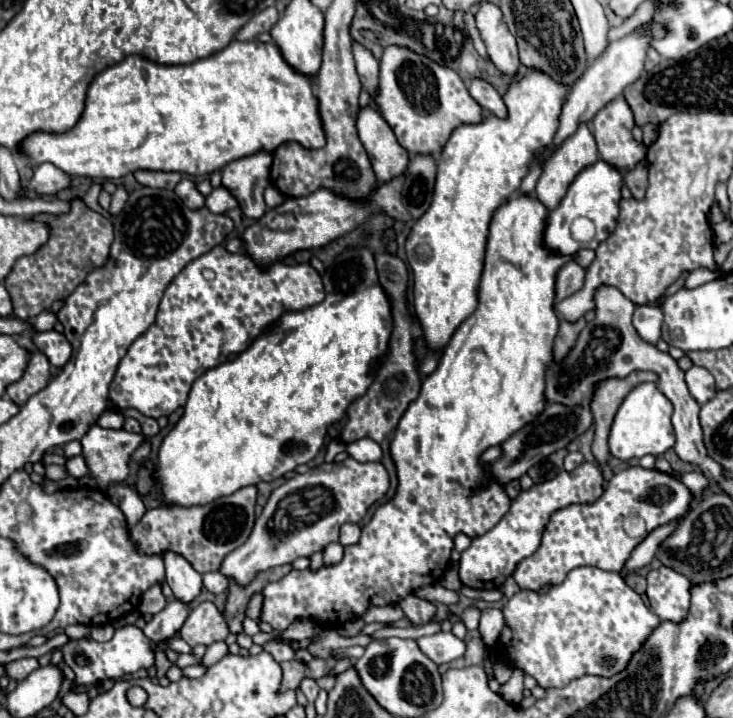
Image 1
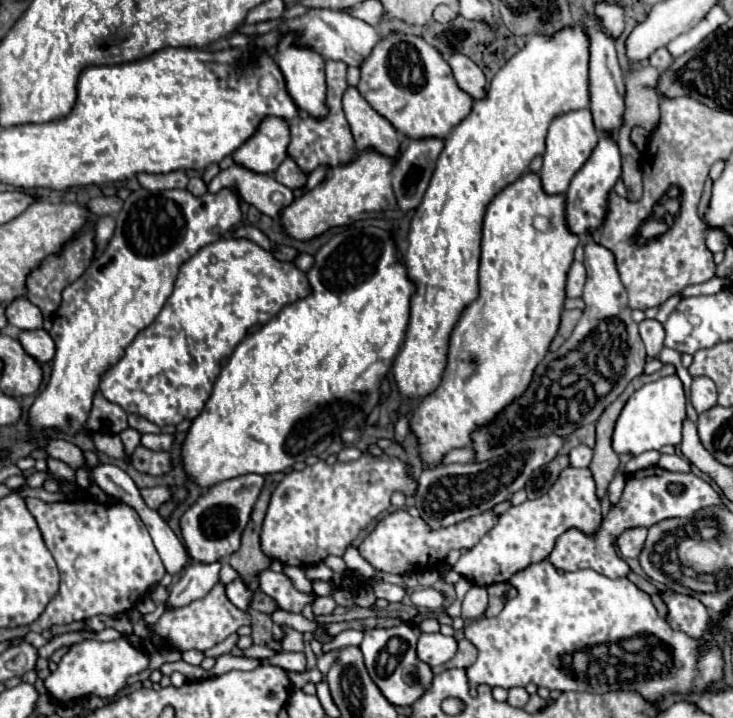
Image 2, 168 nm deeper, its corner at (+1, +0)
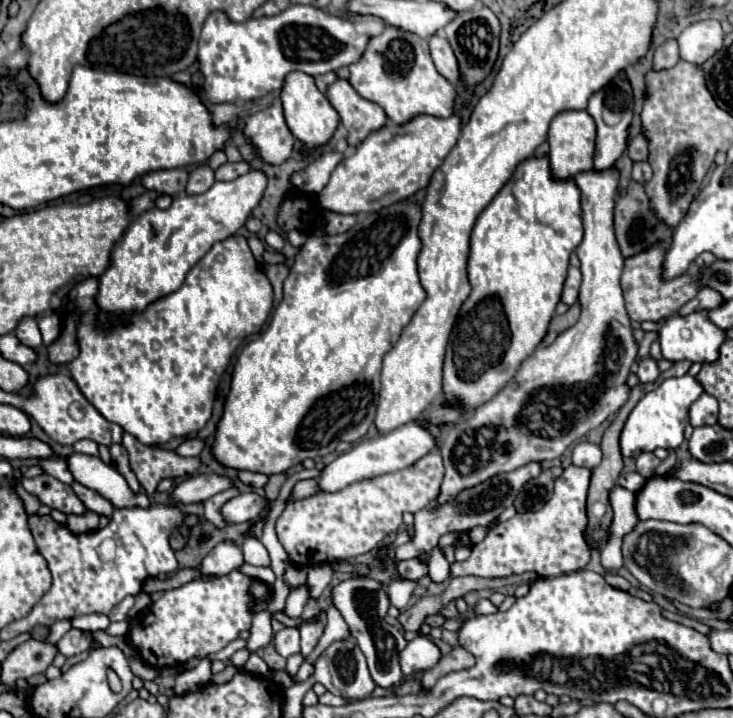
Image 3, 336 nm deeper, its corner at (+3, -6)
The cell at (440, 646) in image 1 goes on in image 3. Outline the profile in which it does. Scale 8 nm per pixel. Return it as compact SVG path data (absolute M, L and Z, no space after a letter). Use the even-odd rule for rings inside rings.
M416 637L400 653L402 673L414 675L414 673L420 673L420 671L428 671L428 669L438 665L440 657L442 657L442 651L428 637Z

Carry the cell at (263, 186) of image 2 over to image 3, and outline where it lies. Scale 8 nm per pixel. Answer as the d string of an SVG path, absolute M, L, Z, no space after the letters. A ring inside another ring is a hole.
M240 161L240 163L224 163L222 167L216 169L216 181L234 181L236 177L248 173L248 163Z

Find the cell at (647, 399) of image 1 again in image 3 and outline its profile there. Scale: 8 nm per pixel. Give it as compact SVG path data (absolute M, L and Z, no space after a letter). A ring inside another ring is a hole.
M682 375L682 377L666 379L658 389L646 393L636 403L632 413L628 415L624 429L620 433L622 455L624 457L638 457L640 453L654 451L658 447L662 447L662 449L680 447L680 443L684 441L684 427L688 425L688 409L690 409L692 401L696 401L702 391L704 391L702 385L694 377Z

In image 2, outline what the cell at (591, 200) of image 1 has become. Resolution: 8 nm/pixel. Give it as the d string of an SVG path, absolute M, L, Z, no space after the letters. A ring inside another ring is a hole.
M600 133L600 141L594 147L590 159L582 165L582 169L574 175L568 191L566 191L566 219L572 233L584 235L586 229L596 231L606 215L608 193L620 177L620 151L612 133Z

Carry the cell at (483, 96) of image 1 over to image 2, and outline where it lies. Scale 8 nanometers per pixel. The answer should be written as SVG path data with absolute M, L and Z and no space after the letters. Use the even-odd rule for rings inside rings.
M452 53L446 61L454 73L458 87L466 91L472 99L478 99L478 95L482 95L482 91L486 89L486 79L482 69L462 53Z

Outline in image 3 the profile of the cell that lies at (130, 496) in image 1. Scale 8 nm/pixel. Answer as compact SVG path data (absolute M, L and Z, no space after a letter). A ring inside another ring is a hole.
M214 473L208 475L194 475L186 481L180 481L170 491L170 499L174 503L190 505L190 503L204 503L210 497L214 497L220 491L226 491L232 487L232 481L226 477L218 477Z

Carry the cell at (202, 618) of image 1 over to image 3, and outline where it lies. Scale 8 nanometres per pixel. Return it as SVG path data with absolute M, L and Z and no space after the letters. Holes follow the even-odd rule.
M232 571L220 579L202 577L180 589L164 591L142 619L130 621L130 641L142 659L154 669L184 665L192 657L204 659L206 655L224 649L240 631L250 629L252 599L248 597L248 587L250 577Z

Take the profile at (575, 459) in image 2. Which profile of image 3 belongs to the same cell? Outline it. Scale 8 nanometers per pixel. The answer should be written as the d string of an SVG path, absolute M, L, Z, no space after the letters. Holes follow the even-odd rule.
M578 443L572 451L572 463L576 467L586 467L586 469L594 469L602 459L600 447L592 445L592 443Z

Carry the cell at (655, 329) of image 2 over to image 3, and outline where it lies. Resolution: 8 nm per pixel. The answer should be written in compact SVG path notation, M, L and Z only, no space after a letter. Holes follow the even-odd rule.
M644 357L640 359L640 369L638 369L638 377L642 383L652 383L656 377L660 375L660 369L656 365L656 361L652 357Z

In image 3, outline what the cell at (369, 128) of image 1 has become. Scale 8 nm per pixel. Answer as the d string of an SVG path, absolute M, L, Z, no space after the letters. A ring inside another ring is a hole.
M338 79L328 87L328 101L338 111L342 125L348 129L348 147L360 145L360 141L364 141L372 129L382 129L388 121L380 105L360 97L344 79Z

